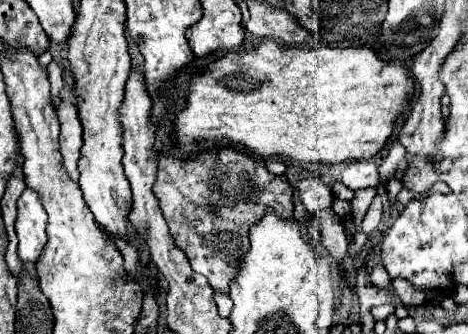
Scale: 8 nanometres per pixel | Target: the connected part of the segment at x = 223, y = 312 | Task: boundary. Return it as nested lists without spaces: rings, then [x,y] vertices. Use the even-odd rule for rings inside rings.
[[[215,294],[215,302],[217,302],[219,316],[227,318],[231,314],[231,298],[227,294]]]

